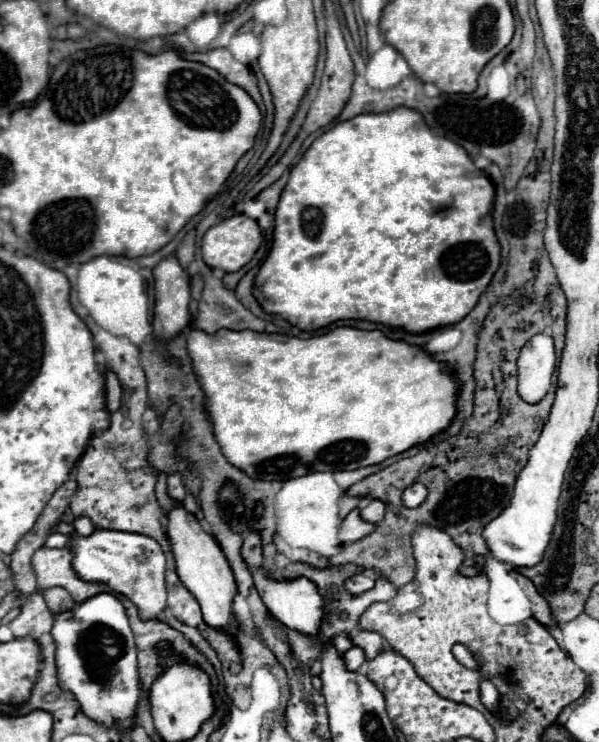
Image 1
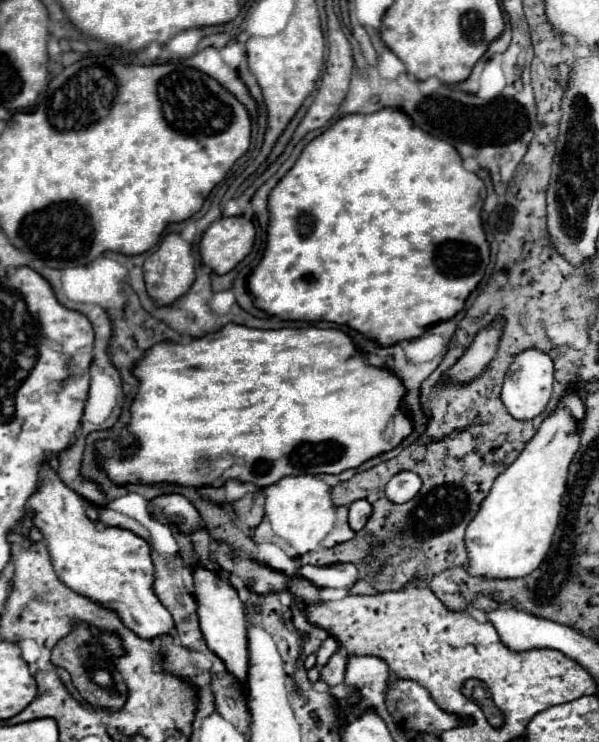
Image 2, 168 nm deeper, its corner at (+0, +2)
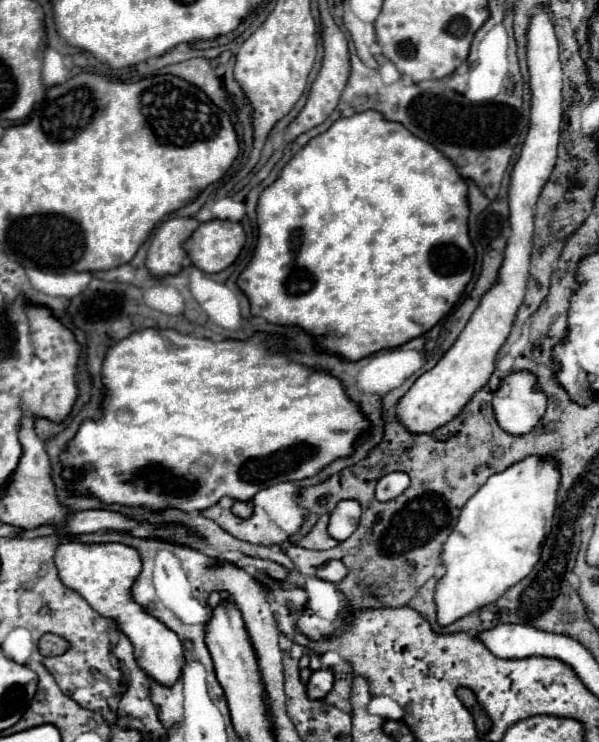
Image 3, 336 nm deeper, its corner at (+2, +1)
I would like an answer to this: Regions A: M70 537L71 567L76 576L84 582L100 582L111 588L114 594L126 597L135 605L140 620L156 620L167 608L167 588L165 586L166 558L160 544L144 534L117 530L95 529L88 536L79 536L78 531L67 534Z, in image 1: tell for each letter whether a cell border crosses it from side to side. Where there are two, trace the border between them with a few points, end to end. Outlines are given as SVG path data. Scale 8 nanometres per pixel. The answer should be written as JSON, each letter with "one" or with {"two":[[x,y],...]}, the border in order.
{"A":"one"}

